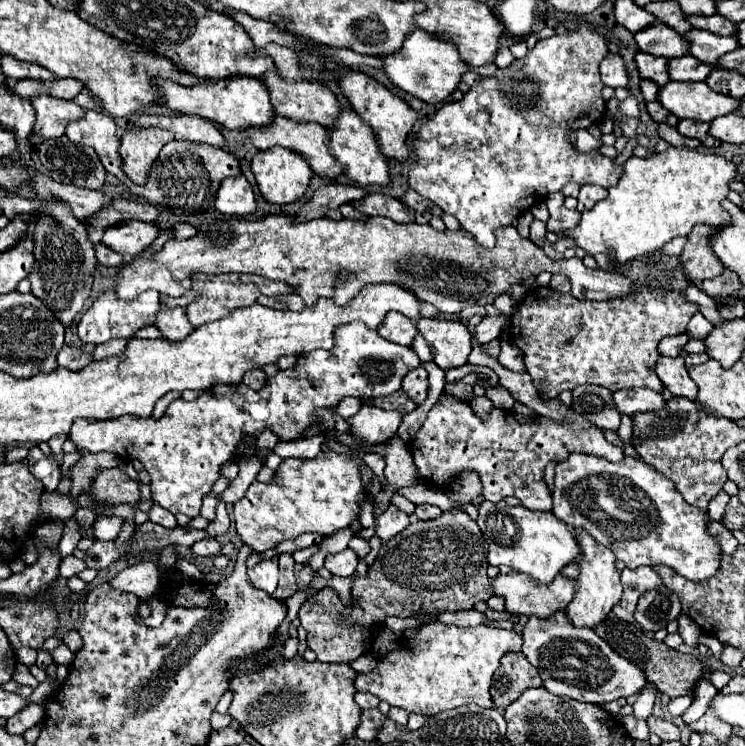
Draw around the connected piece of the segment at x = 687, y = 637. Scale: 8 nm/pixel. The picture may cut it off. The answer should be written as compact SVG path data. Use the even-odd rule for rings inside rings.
M681 614L681 618L677 618L677 620L679 620L679 634L681 634L683 642L687 646L697 646L697 640L701 636L701 628L685 614Z

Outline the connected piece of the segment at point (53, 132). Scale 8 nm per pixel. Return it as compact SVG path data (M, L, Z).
M37 96L31 100L37 120L33 132L43 138L59 138L65 134L65 126L75 118L81 118L83 108L73 100L59 100L53 96Z

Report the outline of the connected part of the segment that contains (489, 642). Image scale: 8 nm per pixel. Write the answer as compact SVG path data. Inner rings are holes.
M427 622L413 638L399 640L393 650L377 660L377 668L371 672L359 672L355 688L371 692L379 700L407 712L435 716L449 708L465 704L477 704L481 708L493 708L489 694L491 676L499 668L499 660L507 652L519 652L523 640L513 630L495 626L447 626L441 622Z

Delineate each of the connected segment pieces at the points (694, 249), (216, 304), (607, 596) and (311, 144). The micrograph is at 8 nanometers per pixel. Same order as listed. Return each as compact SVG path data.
M695 226L693 232L687 236L683 252L679 254L679 264L683 266L685 276L697 286L707 278L719 276L723 270L721 260L717 260L717 256L711 250L711 234L711 226Z
M195 274L193 276L193 290L201 296L195 304L187 306L189 322L195 328L201 326L201 324L213 322L213 320L221 320L225 314L253 304L261 294L275 296L275 294L283 294L283 292L293 292L293 288L285 286L283 282L273 282L273 280L267 280L267 278L261 278L261 276L243 276L243 274L217 274L217 276Z
M585 530L579 532L577 542L583 552L583 560L577 564L579 566L579 576L575 578L575 598L567 606L567 614L575 626L589 626L595 628L601 620L607 618L611 608L621 600L621 580L619 580L619 570L615 568L615 554L607 548L601 546L597 540L591 538Z
M275 114L269 126L251 126L249 130L243 130L243 132L253 142L253 146L259 148L259 150L267 150L267 148L273 148L273 146L283 146L283 148L295 150L297 154L301 154L307 160L307 164L311 166L311 170L315 174L335 178L337 174L343 172L343 166L337 164L337 160L329 154L329 150L325 146L327 130L317 122L297 122L293 118L285 118L285 116Z

